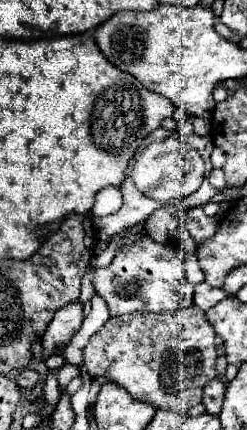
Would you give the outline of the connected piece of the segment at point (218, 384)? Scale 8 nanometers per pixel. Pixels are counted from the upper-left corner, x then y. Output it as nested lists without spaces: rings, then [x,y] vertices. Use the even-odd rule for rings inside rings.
[[[218,378],[210,380],[208,386],[204,386],[204,394],[202,394],[202,404],[206,408],[208,414],[220,414],[222,410],[222,402],[224,402],[224,390],[226,390],[226,384]]]

